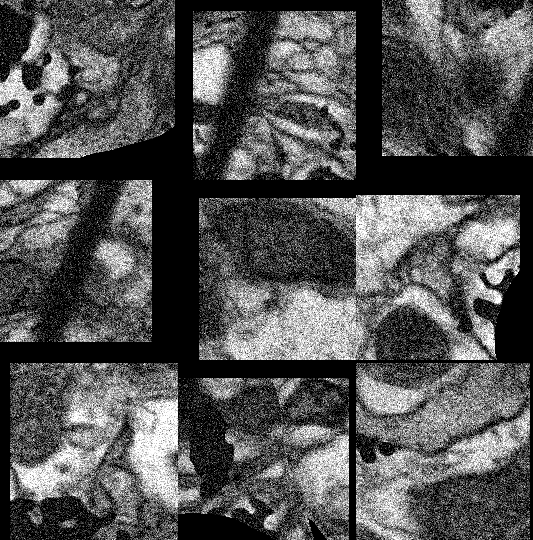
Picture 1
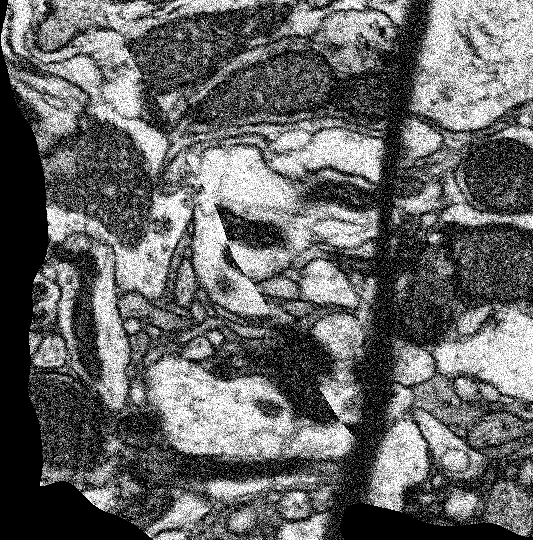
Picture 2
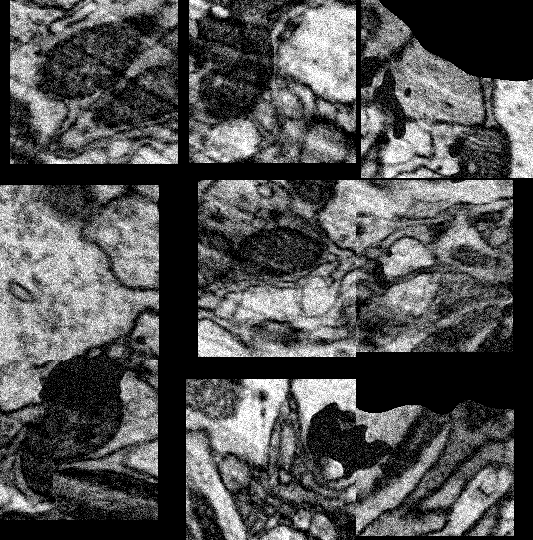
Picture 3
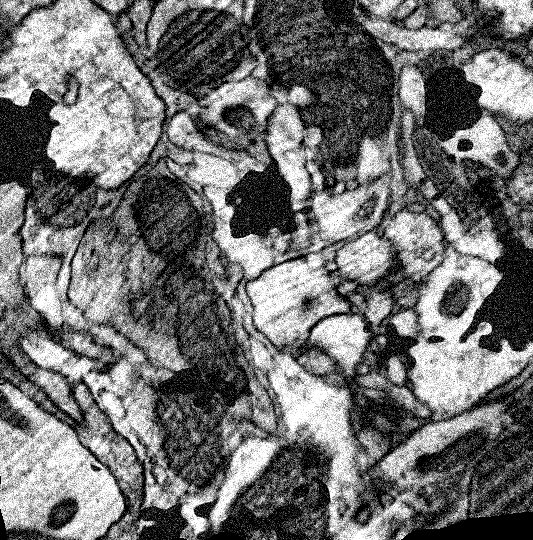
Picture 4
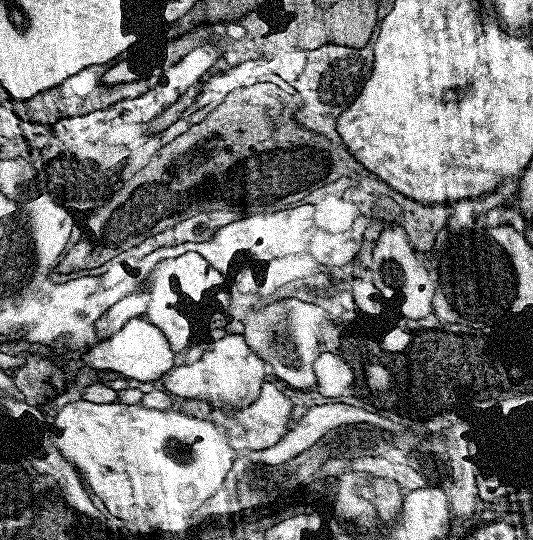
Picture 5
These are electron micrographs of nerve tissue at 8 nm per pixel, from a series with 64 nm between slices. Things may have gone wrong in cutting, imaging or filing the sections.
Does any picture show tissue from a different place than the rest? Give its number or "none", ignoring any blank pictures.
none

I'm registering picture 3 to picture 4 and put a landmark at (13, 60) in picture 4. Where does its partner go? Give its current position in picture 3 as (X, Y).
(47, 232)

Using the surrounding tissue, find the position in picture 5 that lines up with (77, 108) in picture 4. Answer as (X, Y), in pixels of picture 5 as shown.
(432, 101)

